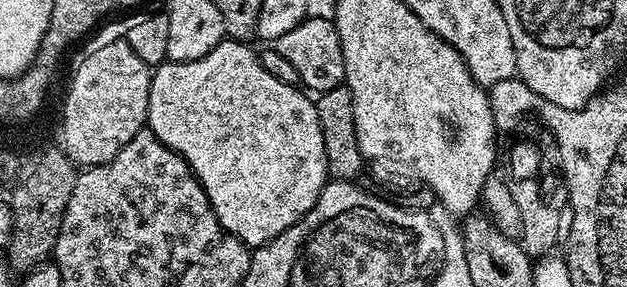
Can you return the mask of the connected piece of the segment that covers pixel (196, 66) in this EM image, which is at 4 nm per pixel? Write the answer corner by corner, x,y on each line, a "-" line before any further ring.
226,37
216,45
216,49
212,49
212,53
208,53
196,61
184,61
183,63
167,61
153,68
150,77
146,122
149,130
154,132
154,136
161,143
172,148
190,166
225,231
236,236
241,243
245,243
247,247
253,249
263,247
269,239
275,239
280,233
284,233
284,229
296,225
296,221
300,221
310,212
312,205
316,205
323,187
328,182
328,172
326,154
324,153
324,137
320,133
320,121
315,100
301,86
285,83
272,77
272,73
268,73
268,69
264,69
264,65
260,65
255,48
252,49
250,46
249,42

